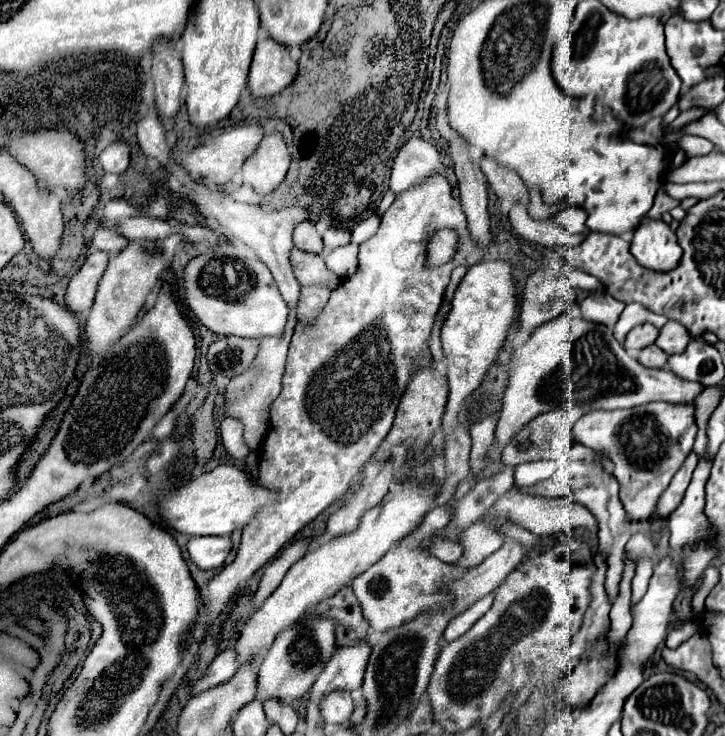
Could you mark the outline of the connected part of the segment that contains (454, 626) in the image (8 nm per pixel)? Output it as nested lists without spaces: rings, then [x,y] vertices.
[[[487,594],[479,602],[475,602],[471,608],[467,608],[463,614],[459,614],[457,618],[453,618],[449,622],[449,626],[445,628],[445,634],[443,634],[445,640],[447,642],[453,642],[459,636],[463,636],[491,608],[491,604],[493,604],[493,594]]]

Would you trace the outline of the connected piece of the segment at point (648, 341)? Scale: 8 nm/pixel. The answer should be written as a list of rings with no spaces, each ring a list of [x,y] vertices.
[[[653,324],[635,326],[635,328],[627,334],[625,348],[627,348],[627,350],[641,350],[641,348],[647,348],[647,346],[655,344],[657,336],[659,336],[659,330],[657,330]]]

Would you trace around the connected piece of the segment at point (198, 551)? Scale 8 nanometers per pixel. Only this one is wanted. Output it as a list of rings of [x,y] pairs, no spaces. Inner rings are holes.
[[[199,536],[199,538],[191,538],[187,548],[191,560],[201,570],[211,570],[223,566],[231,550],[231,540],[229,536]]]

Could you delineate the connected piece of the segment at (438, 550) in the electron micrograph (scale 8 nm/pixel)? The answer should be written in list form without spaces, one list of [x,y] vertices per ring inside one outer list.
[[[435,540],[435,544],[431,546],[429,552],[431,552],[435,558],[453,564],[453,562],[457,562],[459,556],[463,554],[463,548],[461,548],[461,544],[451,544],[451,540]]]

